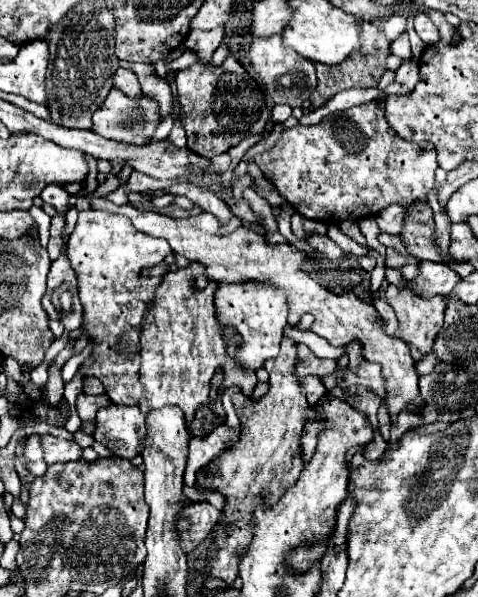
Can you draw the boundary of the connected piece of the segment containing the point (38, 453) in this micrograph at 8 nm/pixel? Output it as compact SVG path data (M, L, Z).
M32 434L27 438L24 455L32 462L43 459L44 453L41 447L39 435Z

